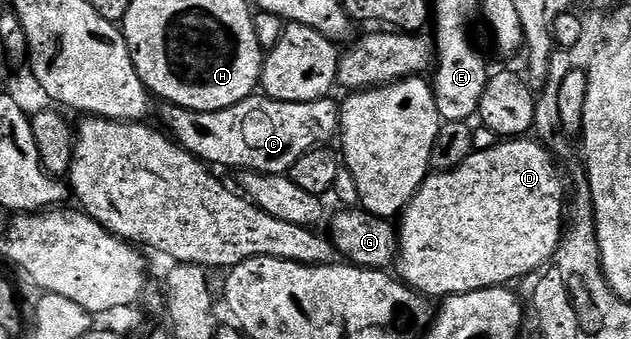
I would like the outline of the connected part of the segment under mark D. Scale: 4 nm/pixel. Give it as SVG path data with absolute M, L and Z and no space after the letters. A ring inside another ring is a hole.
M508 137L497 141L485 151L473 151L472 155L451 171L429 174L418 193L404 208L398 219L398 275L409 287L419 291L425 297L440 295L465 295L475 291L484 291L488 287L512 285L515 279L528 275L531 271L539 272L560 249L560 240L566 230L566 195L564 199L564 179L556 168L557 160L545 144L532 137Z

